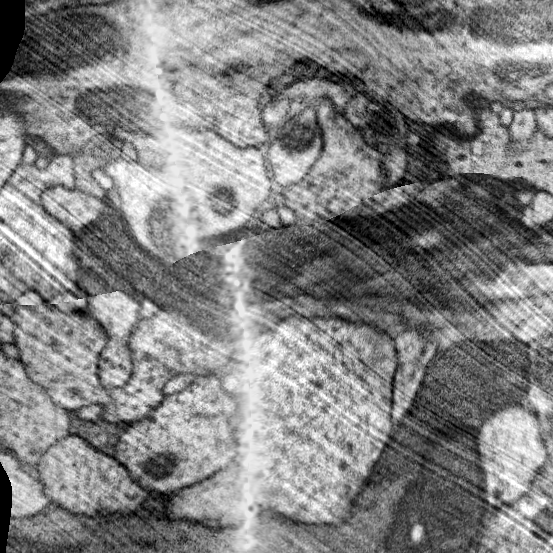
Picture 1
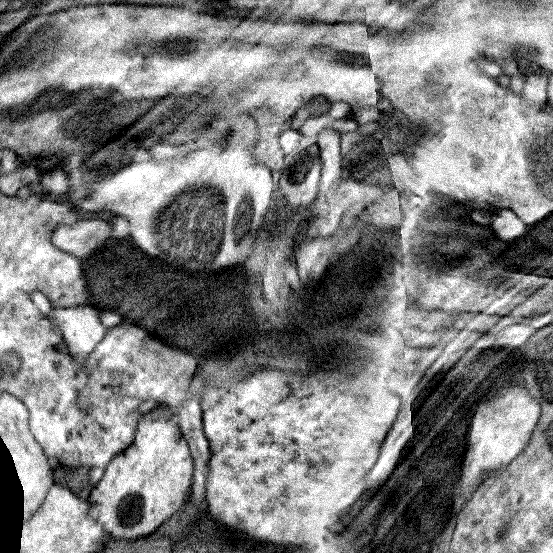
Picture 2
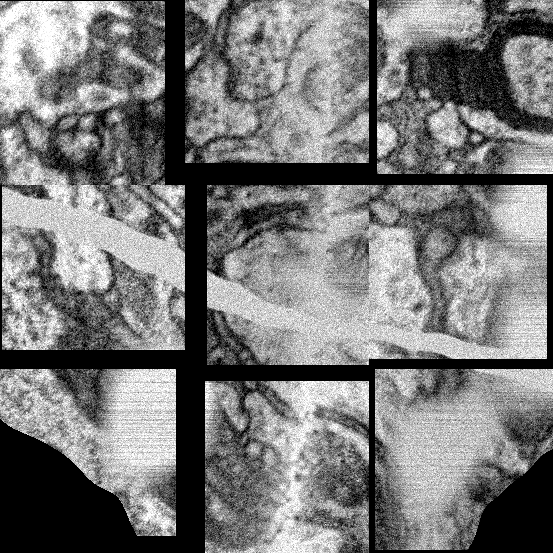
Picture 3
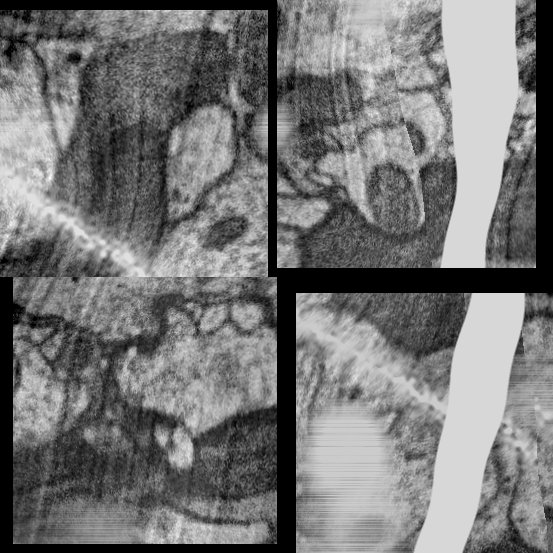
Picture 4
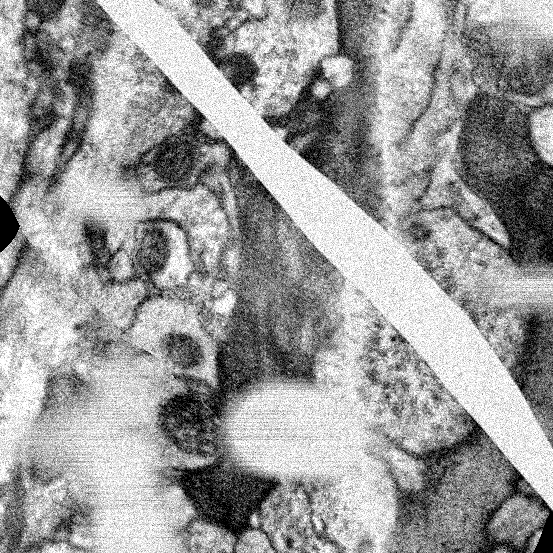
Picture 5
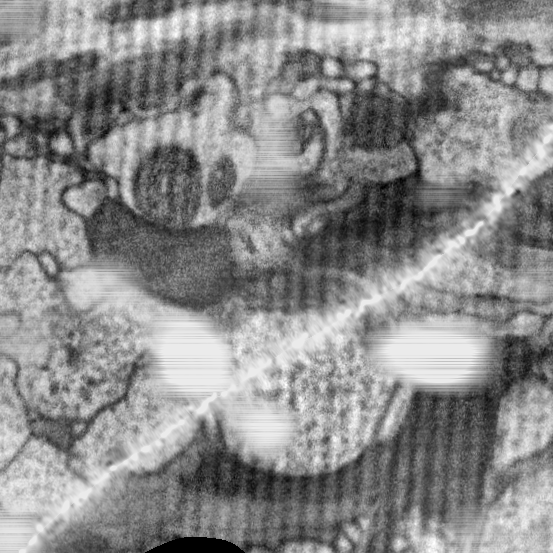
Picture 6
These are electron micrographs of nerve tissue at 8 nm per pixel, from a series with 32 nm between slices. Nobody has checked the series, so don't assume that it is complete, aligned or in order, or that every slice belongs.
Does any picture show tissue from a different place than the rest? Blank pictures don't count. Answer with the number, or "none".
3

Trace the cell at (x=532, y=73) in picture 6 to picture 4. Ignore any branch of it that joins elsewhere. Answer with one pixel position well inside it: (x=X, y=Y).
(x=214, y=317)

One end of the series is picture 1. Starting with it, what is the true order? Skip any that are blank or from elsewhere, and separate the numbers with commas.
1, 4, 5, 2, 6

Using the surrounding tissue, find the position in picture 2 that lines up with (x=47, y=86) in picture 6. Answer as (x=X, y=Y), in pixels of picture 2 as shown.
(x=51, y=117)

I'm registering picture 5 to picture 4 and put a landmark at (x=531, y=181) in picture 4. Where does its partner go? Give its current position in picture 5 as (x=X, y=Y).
(x=258, y=287)

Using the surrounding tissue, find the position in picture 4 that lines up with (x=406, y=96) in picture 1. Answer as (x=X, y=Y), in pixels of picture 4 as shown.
(x=103, y=322)

